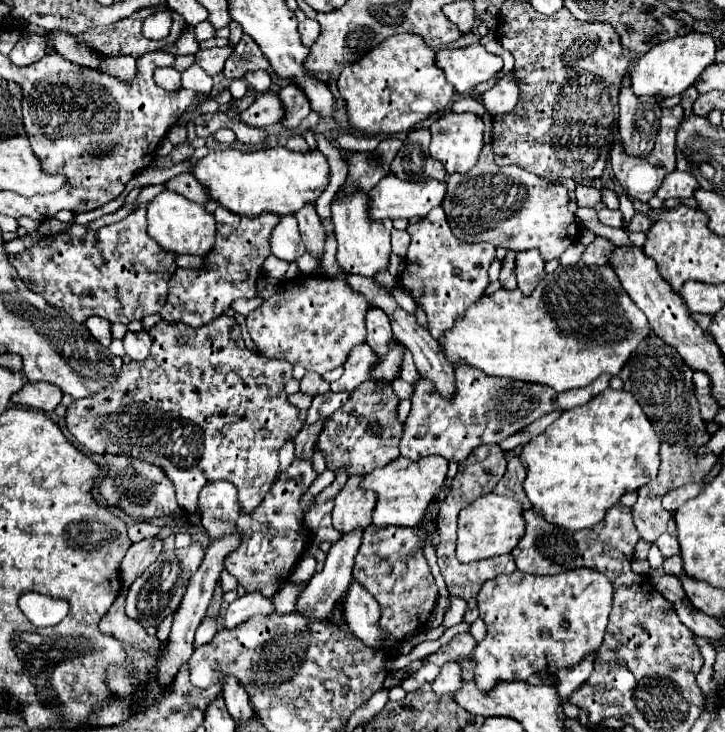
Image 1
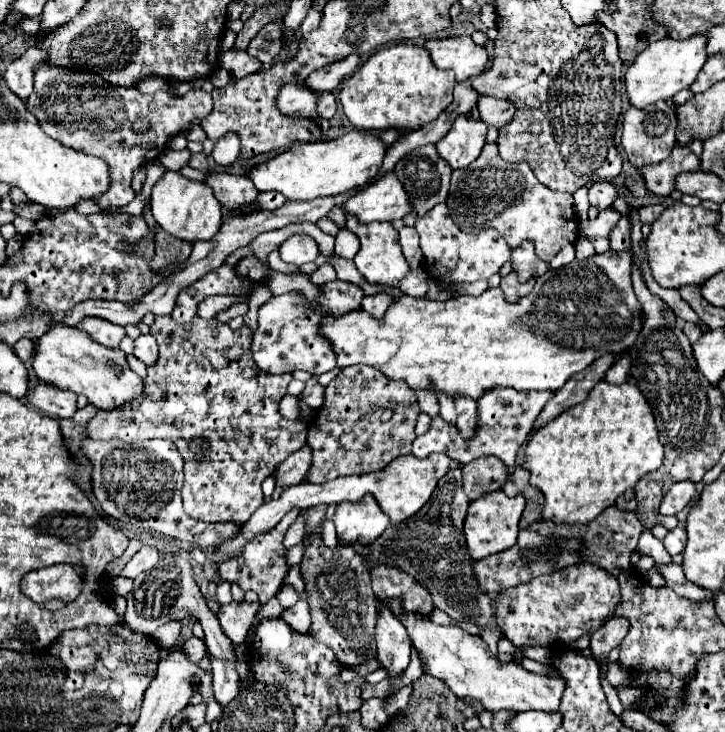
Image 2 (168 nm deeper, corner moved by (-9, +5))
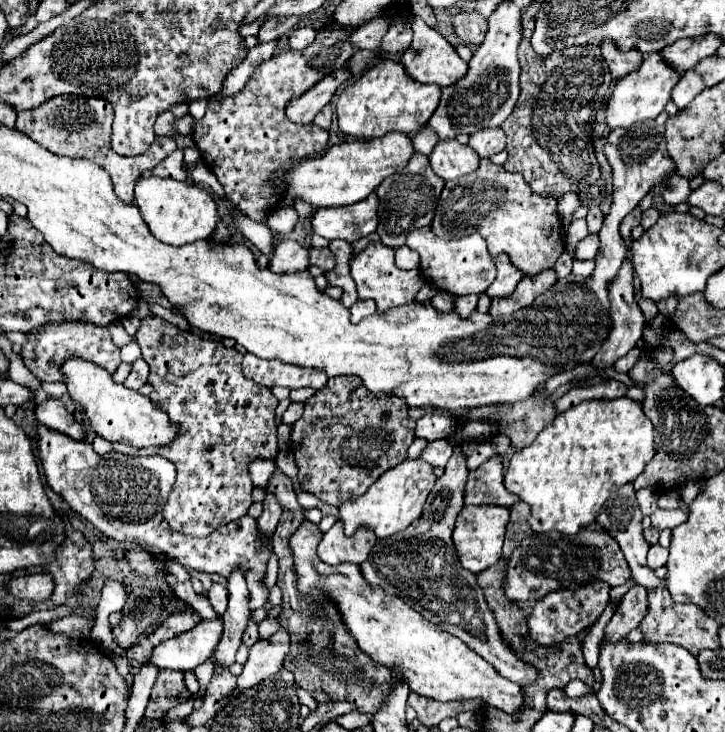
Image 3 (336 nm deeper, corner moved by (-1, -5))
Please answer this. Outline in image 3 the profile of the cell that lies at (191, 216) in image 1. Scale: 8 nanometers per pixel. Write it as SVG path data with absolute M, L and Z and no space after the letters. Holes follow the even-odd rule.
M154 175L142 177L136 183L134 203L138 205L152 235L156 239L160 239L162 243L176 245L176 247L194 243L200 239L208 239L218 221L216 203L214 203L212 195L206 193L206 189L190 185L190 183L180 183L174 179L160 179Z

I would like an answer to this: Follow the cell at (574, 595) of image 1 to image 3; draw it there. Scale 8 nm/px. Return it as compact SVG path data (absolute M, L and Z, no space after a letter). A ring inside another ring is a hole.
M592 583L578 589L560 589L548 593L544 599L540 599L528 617L528 629L532 639L536 639L542 645L554 645L564 641L570 635L578 635L580 631L592 627L592 623L602 615L604 607L608 605L608 583Z

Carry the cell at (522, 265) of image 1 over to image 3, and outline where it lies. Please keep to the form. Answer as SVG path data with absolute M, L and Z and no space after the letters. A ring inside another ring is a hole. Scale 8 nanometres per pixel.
M506 255L494 257L494 265L496 265L496 269L498 269L498 275L496 275L494 283L486 289L486 295L488 295L490 299L512 295L514 289L516 289L516 285L518 285L518 281L524 277L522 271L514 269L514 265L510 263L510 259L508 259Z

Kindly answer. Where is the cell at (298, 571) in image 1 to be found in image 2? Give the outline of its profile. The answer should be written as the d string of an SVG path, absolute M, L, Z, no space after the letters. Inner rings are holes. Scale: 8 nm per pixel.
M284 585L278 591L278 601L282 603L282 607L292 607L298 601L298 591L292 585Z

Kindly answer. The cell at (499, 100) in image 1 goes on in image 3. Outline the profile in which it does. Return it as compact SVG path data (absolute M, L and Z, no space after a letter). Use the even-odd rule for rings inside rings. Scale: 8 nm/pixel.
M496 127L496 129L482 129L482 131L474 133L470 137L468 145L480 155L480 159L484 159L484 157L492 157L492 155L500 153L504 149L504 143L506 143L504 131L500 127Z

